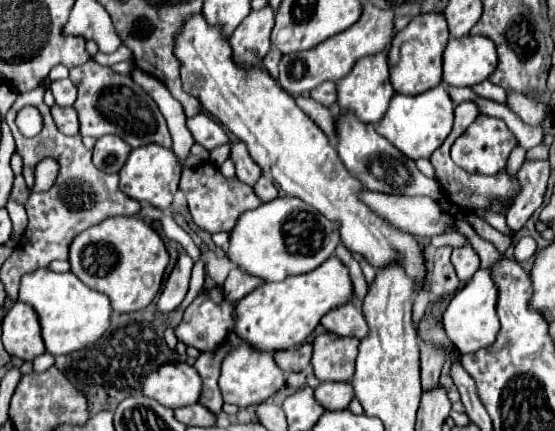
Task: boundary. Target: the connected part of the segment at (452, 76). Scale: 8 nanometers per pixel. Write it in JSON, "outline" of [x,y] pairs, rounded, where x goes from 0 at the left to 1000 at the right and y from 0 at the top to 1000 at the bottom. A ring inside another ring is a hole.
{"outline":[[[876,86],[811,90],[800,118],[796,188],[814,202],[854,202],[894,160],[894,109]]]}

